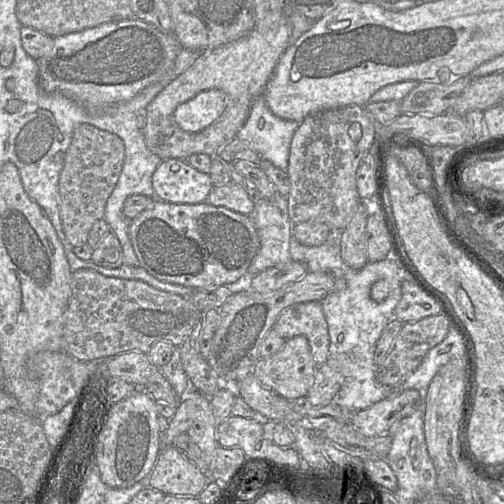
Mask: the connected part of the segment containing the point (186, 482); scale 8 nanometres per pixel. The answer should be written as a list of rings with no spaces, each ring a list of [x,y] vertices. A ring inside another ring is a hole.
[[[163,445],[149,474],[149,487],[165,495],[198,496],[210,483],[197,466],[172,445]]]

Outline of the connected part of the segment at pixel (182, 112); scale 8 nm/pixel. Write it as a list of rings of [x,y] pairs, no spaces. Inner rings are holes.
[[[218,89],[206,90],[179,105],[173,114],[177,126],[186,132],[200,132],[216,122],[228,105],[226,94]]]

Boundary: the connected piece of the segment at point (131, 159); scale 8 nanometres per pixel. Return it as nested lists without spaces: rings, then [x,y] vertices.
[[[187,48],[181,49],[175,59],[173,69],[167,77],[159,82],[147,86],[131,100],[118,105],[109,106],[98,111],[88,111],[83,106],[66,97],[66,100],[71,101],[71,105],[66,105],[64,112],[73,121],[75,121],[76,127],[80,123],[89,123],[101,130],[117,135],[124,142],[125,159],[123,168],[119,180],[107,200],[103,220],[108,223],[110,232],[113,233],[120,242],[125,265],[138,267],[138,260],[128,235],[130,220],[128,220],[123,214],[124,203],[131,195],[144,195],[156,199],[152,185],[152,176],[162,161],[162,159],[152,153],[147,147],[143,130],[139,129],[137,126],[136,113],[141,109],[145,109],[171,81],[181,75],[199,57],[199,53],[200,51],[190,50]]]

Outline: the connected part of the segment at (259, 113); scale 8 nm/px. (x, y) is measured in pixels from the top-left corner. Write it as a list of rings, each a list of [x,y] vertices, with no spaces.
[[[263,97],[257,98],[236,138],[245,142],[263,159],[287,170],[290,145],[300,122],[284,120],[272,113]]]

